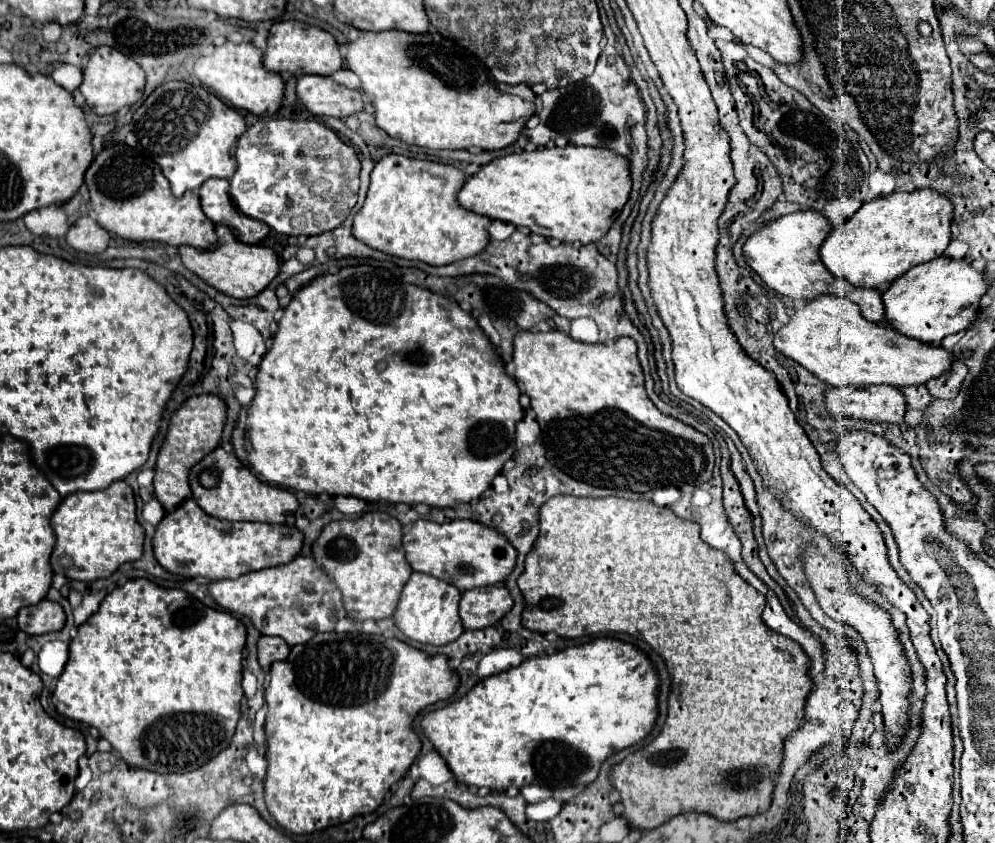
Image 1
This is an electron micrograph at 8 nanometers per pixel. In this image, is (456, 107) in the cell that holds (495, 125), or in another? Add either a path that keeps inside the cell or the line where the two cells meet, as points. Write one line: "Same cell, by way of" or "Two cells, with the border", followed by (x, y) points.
Same cell, by way of (479, 110)

